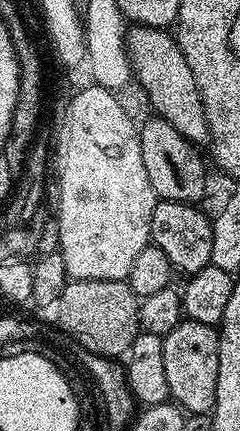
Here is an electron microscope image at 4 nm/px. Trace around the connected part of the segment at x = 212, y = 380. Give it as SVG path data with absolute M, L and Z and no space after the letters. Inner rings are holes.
M184 318L168 334L163 335L162 364L166 367L166 384L171 401L189 415L211 415L218 396L218 352L220 336L215 326L198 324Z

